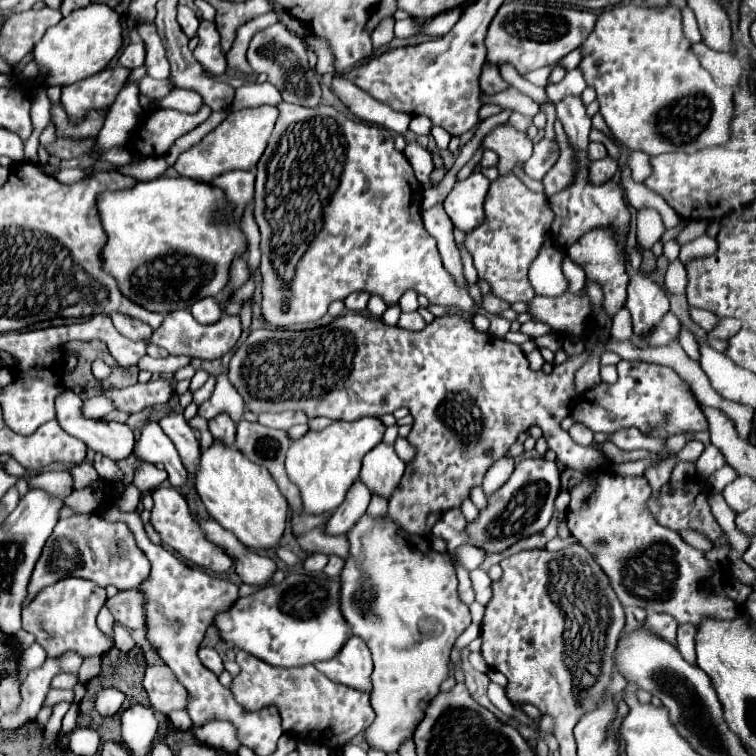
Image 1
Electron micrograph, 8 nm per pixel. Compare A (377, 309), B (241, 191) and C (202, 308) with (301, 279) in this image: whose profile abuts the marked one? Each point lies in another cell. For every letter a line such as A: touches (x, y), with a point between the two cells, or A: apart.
A: touches (380, 297)
B: touches (253, 186)
C: apart

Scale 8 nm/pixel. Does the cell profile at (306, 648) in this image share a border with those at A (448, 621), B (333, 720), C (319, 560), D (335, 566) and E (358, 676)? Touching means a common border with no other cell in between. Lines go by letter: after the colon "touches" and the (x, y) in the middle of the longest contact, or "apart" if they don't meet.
A: touches (341, 608)
B: touches (271, 663)
C: touches (311, 572)
D: touches (330, 576)
E: touches (336, 654)

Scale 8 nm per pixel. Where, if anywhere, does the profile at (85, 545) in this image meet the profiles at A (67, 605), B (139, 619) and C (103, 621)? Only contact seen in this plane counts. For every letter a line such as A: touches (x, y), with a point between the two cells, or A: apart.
A: touches (61, 579)
B: touches (127, 589)
C: apart

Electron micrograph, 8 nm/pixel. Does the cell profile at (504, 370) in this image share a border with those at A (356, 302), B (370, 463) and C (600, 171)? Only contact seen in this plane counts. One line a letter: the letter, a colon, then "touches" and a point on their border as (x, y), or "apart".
A: touches (356, 311)
B: touches (399, 483)
C: apart

